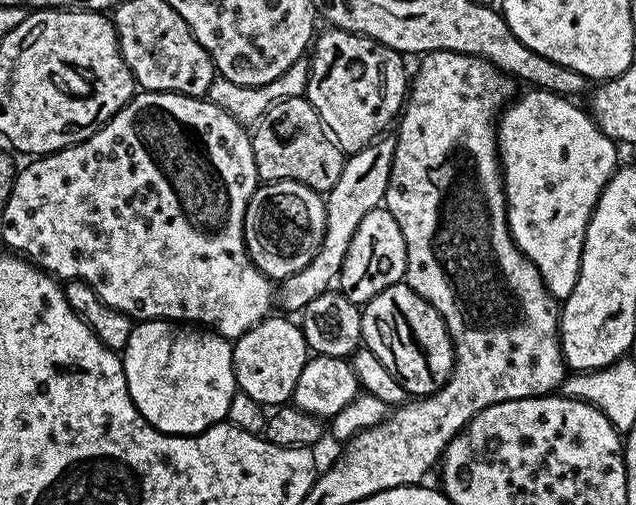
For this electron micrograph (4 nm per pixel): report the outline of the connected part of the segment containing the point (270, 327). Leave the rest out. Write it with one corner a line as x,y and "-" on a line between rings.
287,316
284,317
265,317
241,337
235,338
232,346
233,373
239,392
250,395
250,399
265,407
279,407
291,402
298,375
310,358
303,328
297,322
295,325
294,322
287,321
292,320

